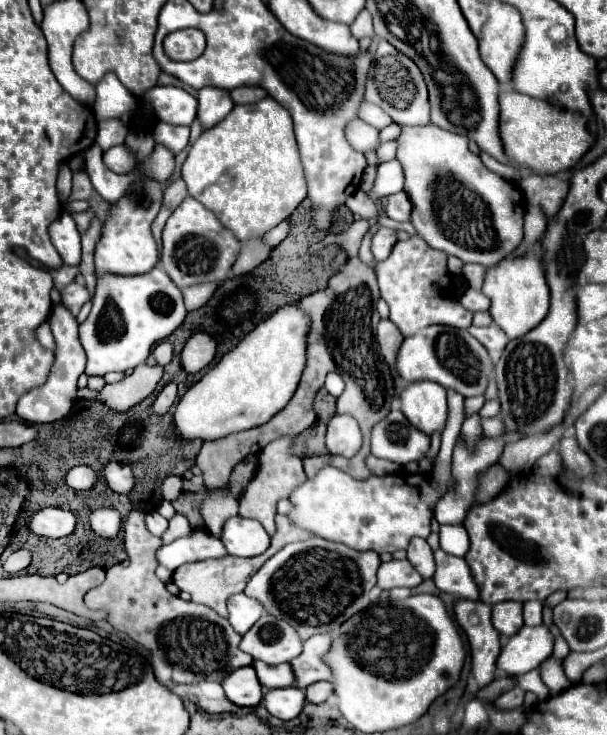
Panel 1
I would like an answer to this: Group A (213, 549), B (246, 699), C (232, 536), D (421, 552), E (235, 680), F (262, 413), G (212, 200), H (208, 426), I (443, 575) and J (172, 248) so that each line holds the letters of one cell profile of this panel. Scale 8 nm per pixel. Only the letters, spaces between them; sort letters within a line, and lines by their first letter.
A
B E
C
D
F H
G
I
J

